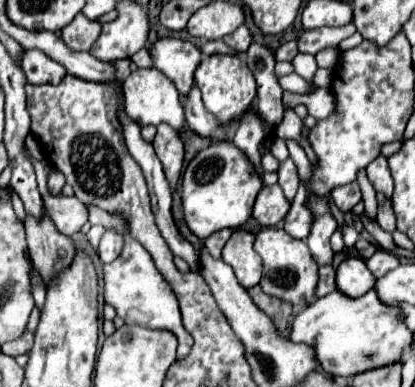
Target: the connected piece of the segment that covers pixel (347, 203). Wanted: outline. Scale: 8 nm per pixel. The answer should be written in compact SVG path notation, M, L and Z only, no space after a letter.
M353 182L353 184L345 184L345 186L333 188L331 200L335 202L335 206L337 206L341 212L351 212L353 206L355 206L357 202L361 202L361 190L359 190L359 184Z

